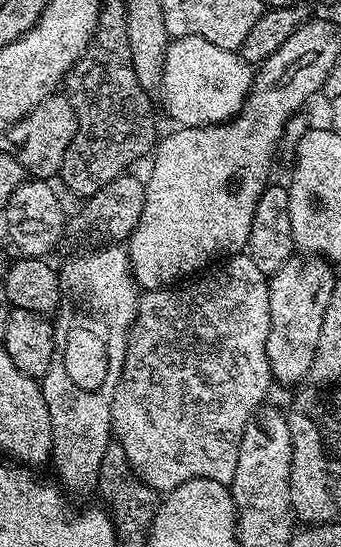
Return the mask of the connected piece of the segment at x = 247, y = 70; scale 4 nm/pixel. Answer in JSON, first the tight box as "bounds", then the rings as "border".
{"bounds":[163,35,255,127],"border":[[[186,35],[180,39],[172,38],[167,45],[165,65],[163,66],[163,105],[168,113],[181,127],[208,127],[214,123],[226,123],[234,119],[243,108],[243,102],[251,91],[251,83],[255,80],[252,64],[246,63],[239,51],[226,51],[221,45],[213,45],[213,41],[205,41],[205,37]]]}

